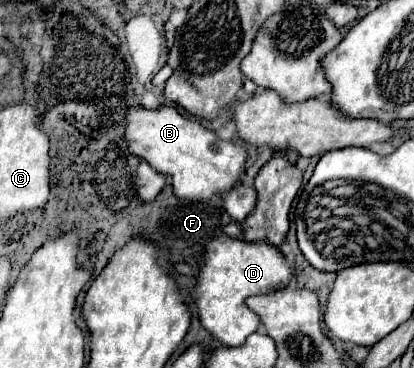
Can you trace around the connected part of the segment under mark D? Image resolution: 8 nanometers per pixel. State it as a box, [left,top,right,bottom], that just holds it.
[192,236,294,346]

